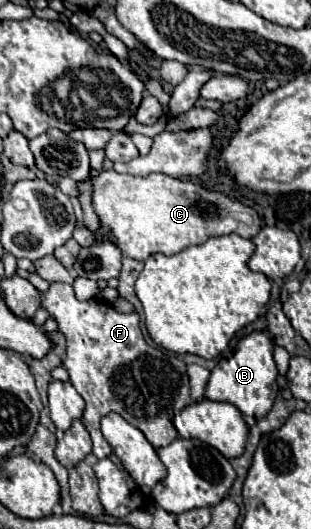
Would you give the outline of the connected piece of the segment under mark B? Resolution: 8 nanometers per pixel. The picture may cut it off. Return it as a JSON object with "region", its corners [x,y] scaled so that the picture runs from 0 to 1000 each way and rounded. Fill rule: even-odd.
{"region":[[[817,626],[765,645],[746,675],[714,675],[701,690],[682,698],[669,728],[662,728],[662,754],[675,758],[733,758],[752,769],[765,769],[785,784],[804,788],[849,788],[887,754],[894,743],[894,698],[875,675],[881,648],[868,637],[855,637],[836,626]]]}

